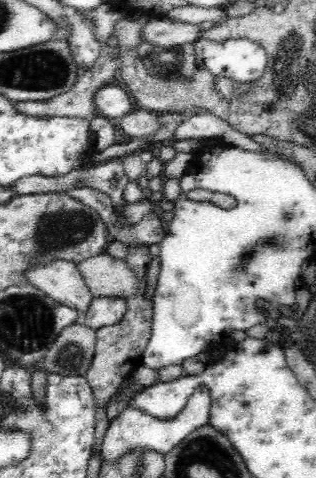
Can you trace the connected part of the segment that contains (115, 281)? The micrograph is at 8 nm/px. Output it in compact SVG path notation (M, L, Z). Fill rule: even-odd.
M97 253L76 264L90 296L131 298L137 294L138 278L124 259Z

